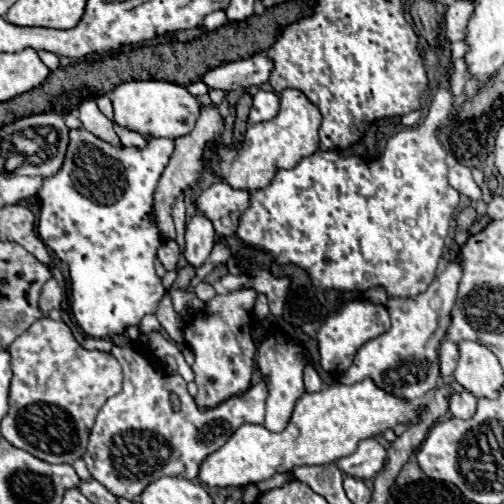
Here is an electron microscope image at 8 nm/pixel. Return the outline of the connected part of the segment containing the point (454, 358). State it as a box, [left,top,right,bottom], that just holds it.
[438,340,458,378]

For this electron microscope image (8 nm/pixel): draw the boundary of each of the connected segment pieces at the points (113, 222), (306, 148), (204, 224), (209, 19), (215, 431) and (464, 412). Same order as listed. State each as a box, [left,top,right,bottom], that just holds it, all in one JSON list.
[[38,128,174,338],[206,88,322,190],[184,214,216,268],[204,10,228,30],[84,344,264,500],[450,392,476,418]]

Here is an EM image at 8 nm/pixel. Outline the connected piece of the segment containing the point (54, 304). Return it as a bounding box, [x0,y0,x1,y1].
[40,278,62,314]

